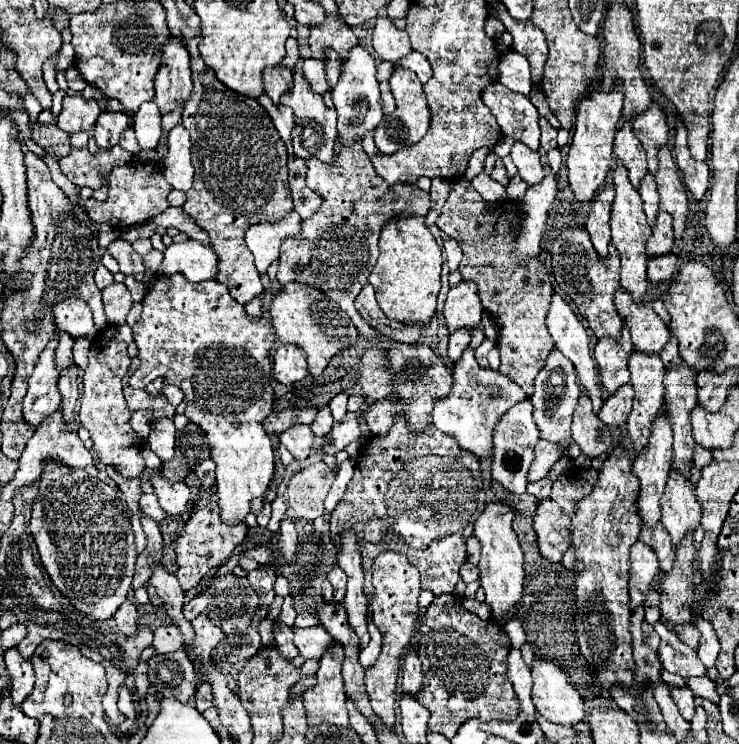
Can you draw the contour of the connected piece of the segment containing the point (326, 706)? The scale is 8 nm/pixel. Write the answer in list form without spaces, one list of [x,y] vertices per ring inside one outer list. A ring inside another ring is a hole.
[[[333,642],[319,660],[317,670],[317,684],[301,696],[303,706],[307,710],[307,718],[313,726],[321,722],[329,722],[335,726],[349,726],[349,714],[345,706],[345,692],[343,692],[343,646]]]

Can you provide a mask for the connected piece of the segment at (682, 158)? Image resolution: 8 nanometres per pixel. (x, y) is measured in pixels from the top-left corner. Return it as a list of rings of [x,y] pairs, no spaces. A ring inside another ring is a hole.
[[[677,120],[675,162],[677,162],[677,168],[681,170],[685,188],[693,194],[695,200],[701,200],[709,188],[709,168],[705,162],[697,162],[691,158],[689,148],[687,148],[687,132],[681,120]]]

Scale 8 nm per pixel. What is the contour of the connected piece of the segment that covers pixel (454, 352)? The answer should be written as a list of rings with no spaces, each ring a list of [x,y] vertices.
[[[457,330],[455,334],[451,334],[451,338],[449,338],[449,358],[453,362],[457,362],[459,356],[463,354],[463,350],[469,346],[469,342],[471,342],[469,330]]]

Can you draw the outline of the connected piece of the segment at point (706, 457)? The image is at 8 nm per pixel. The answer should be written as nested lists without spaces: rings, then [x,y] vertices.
[[[695,446],[695,454],[693,454],[693,464],[695,468],[703,468],[711,462],[711,452],[703,446]]]

